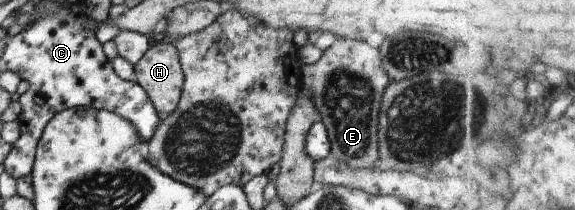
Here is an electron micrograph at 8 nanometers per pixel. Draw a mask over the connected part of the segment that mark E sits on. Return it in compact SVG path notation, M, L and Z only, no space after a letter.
M338 37L317 63L300 67L302 86L313 97L313 103L321 115L330 140L330 154L343 161L349 169L377 166L379 159L378 119L382 96L391 82L383 70L383 59L379 49L374 49L365 40Z

